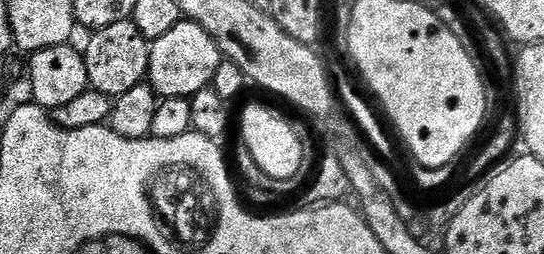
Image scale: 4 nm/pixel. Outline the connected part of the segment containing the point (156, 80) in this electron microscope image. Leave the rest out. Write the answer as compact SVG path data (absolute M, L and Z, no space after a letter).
M184 18L178 26L174 26L174 30L162 34L162 38L151 41L150 66L146 80L155 89L156 95L163 99L183 96L190 98L211 85L221 59L222 53L216 39L202 26Z

